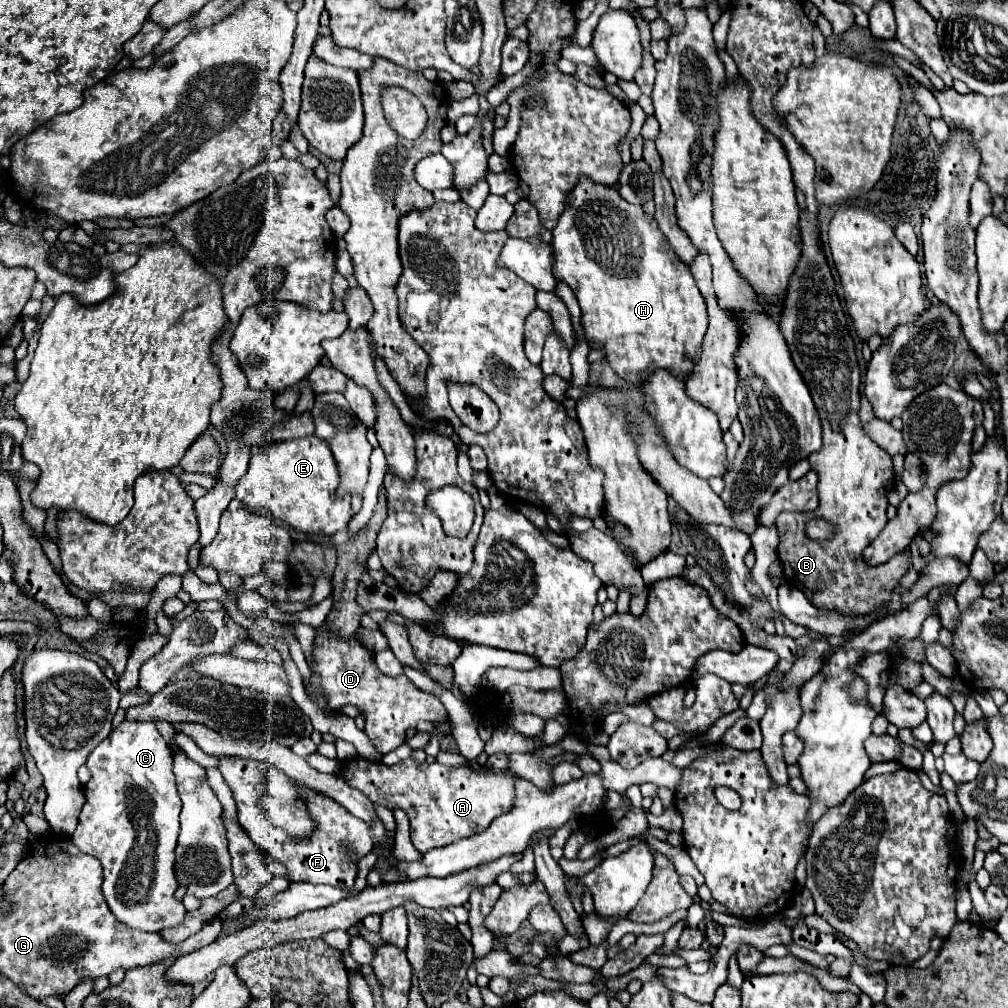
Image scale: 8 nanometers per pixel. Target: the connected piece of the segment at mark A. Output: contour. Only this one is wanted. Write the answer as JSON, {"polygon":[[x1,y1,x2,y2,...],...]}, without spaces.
{"polygon":[[354,757,342,761,338,775,354,789,360,789,372,803,402,809,410,821,412,845,426,853,452,841,484,831,498,815,508,813,514,803,514,775,510,771,478,771,470,767,442,767,440,763,416,763,412,759,396,765]]}

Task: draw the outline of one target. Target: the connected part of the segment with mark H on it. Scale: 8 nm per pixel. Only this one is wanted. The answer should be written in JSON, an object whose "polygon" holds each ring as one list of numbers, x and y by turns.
{"polygon":[[582,177,568,195,566,209,552,235,554,275,574,291,582,309,580,325,584,335,592,347,604,349,606,361,616,375,632,385,642,385,650,377,648,371,666,369,686,381,700,359,708,315,690,267,670,249,656,221,648,219,640,205,624,201,612,187,596,185]]}

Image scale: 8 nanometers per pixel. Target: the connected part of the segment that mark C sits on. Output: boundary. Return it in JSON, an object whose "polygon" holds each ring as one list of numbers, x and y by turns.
{"polygon":[[122,721,120,727,106,737,88,757,92,779,84,785,86,803,78,817,78,827,72,835,76,847,96,857,104,867,102,891,110,911,118,921,132,929,156,933,166,927,176,927,184,919,184,905,174,897,178,889,174,871,174,849,180,833,178,815,182,801,176,791,172,773,172,751,158,733,154,723]]}

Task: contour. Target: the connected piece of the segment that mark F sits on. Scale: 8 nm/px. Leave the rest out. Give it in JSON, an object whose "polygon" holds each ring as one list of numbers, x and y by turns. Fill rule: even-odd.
{"polygon":[[220,757,220,773,224,775,226,783,230,785,236,805,238,805,238,821,242,829,248,833,248,837,256,843,258,849,268,851,278,863,282,863,288,871,290,881,296,883,322,883,322,885,332,885,340,889,352,889,354,877,356,877,356,863,350,863,350,851,356,855,356,859,362,859,366,853,372,851,372,835,370,835,370,825,364,825,364,821,352,817,342,805,332,801,330,797,310,793,310,815,318,821,316,833,304,841,304,843,292,843,290,837,268,823,264,817,258,801,264,793,264,773,272,765,252,761,252,759,238,759,238,757]]}

